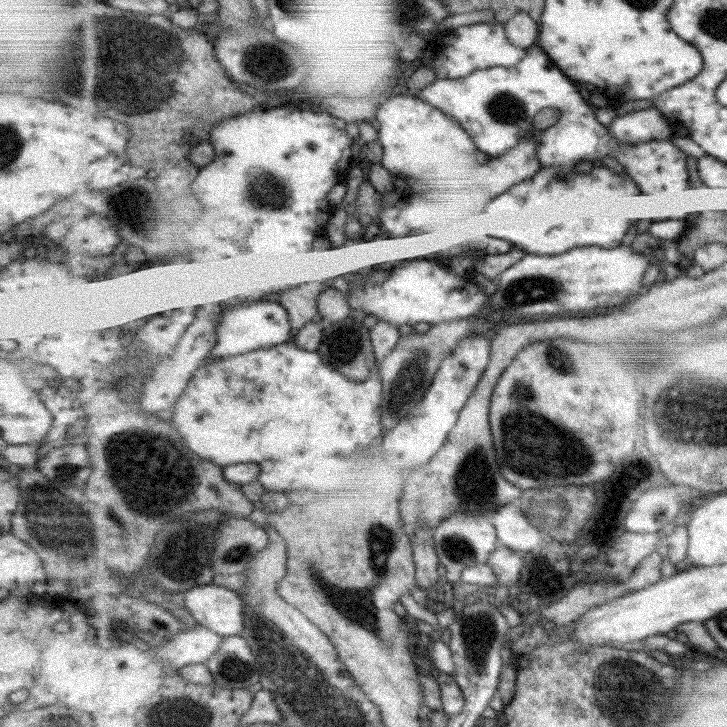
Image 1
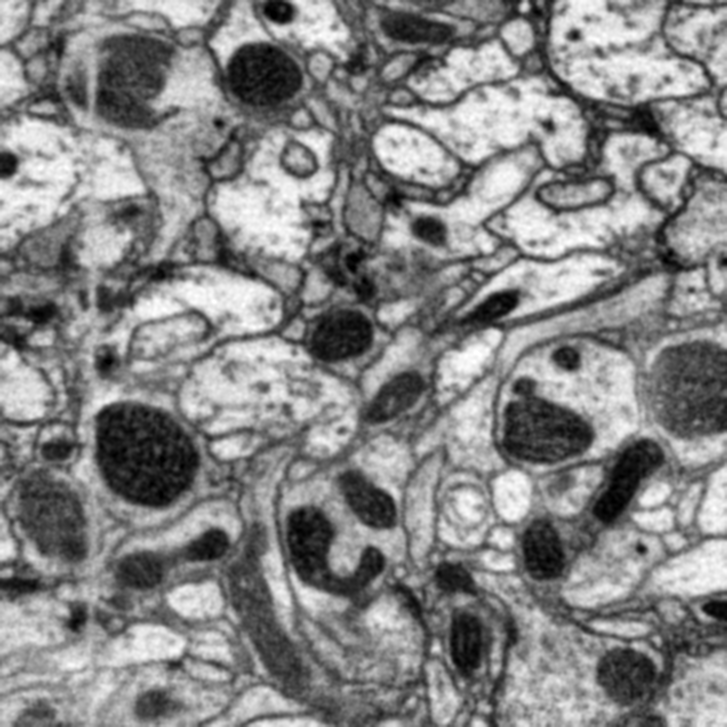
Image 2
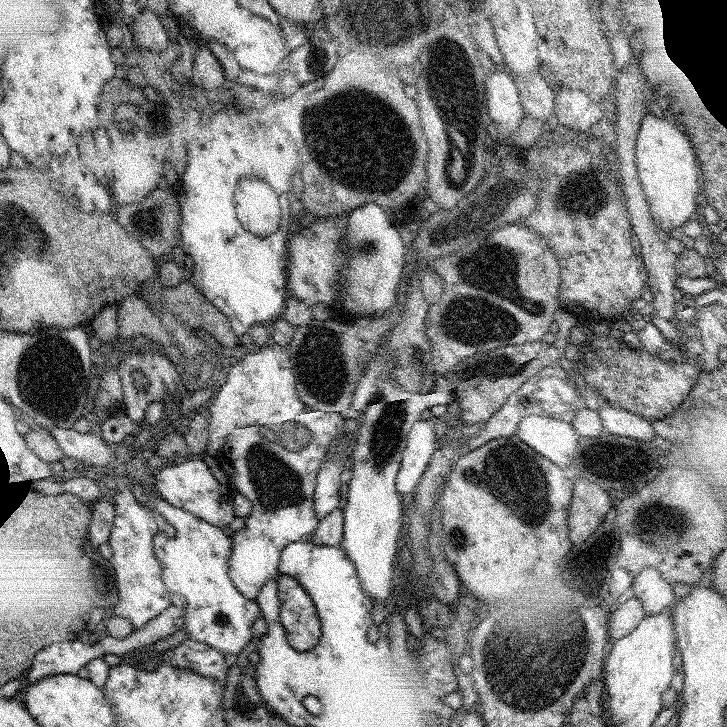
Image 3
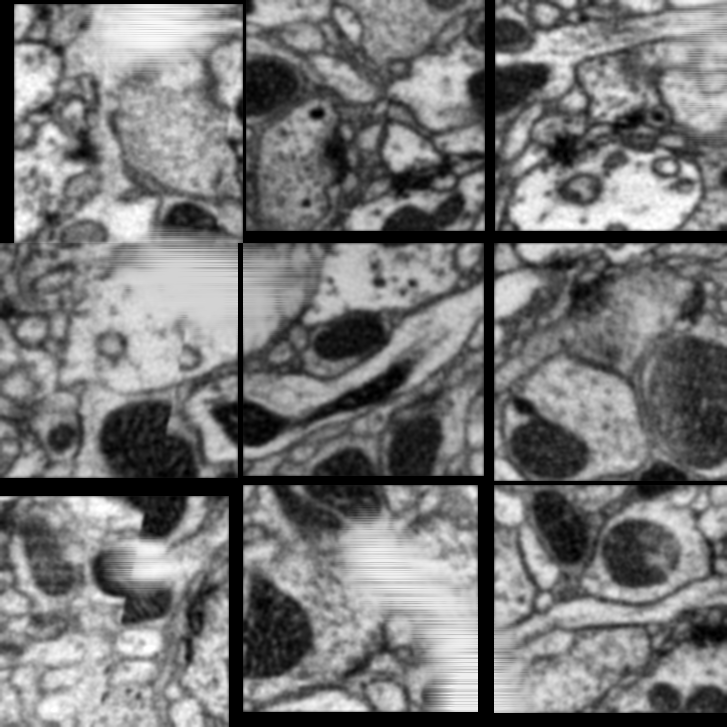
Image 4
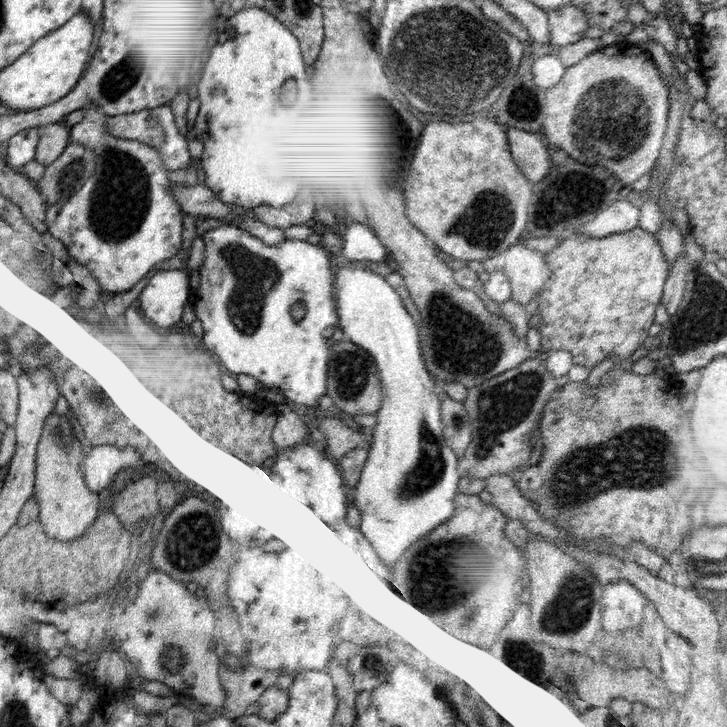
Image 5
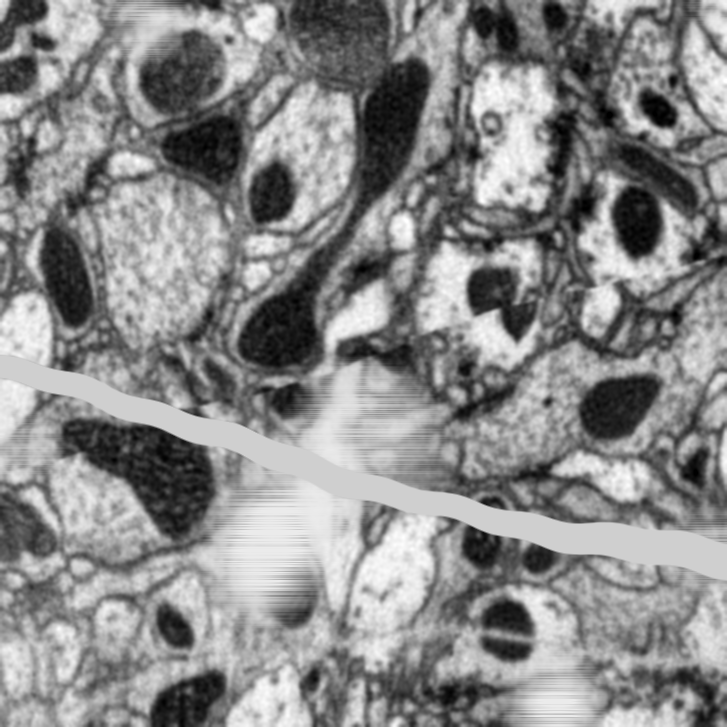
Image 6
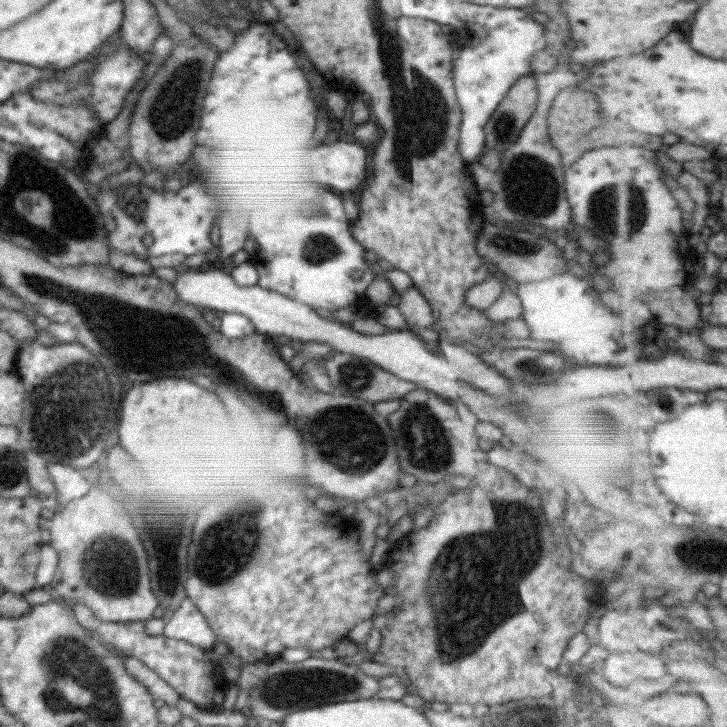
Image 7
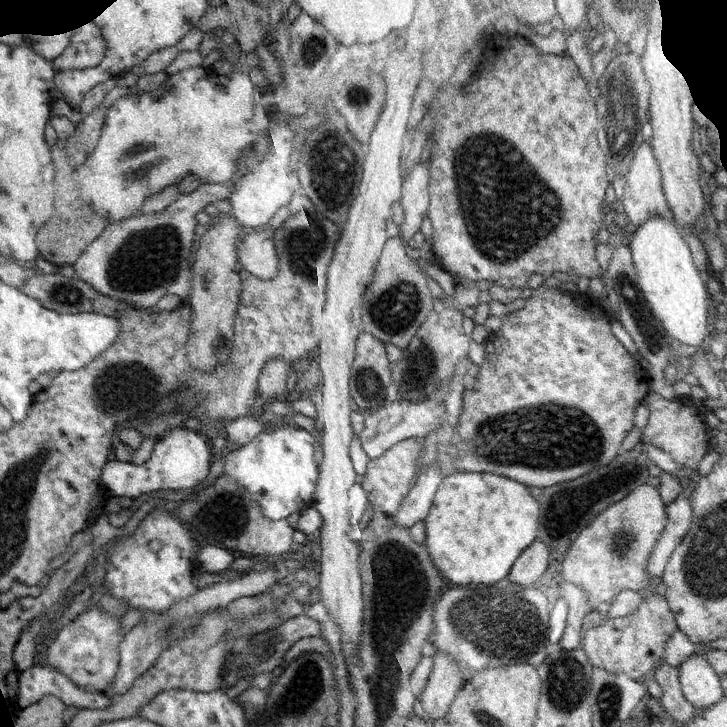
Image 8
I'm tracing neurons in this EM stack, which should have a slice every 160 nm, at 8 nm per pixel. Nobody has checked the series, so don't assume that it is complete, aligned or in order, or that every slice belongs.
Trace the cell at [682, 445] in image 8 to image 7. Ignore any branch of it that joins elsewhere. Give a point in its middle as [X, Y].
[188, 669]

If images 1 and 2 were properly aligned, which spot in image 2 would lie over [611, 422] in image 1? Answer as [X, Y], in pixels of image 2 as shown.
[616, 400]

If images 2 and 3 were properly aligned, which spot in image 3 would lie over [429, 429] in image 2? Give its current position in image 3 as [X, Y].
[472, 389]

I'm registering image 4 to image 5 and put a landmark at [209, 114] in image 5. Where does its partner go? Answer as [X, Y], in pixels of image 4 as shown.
[588, 158]

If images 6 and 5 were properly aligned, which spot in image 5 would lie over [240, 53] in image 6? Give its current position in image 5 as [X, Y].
[560, 101]

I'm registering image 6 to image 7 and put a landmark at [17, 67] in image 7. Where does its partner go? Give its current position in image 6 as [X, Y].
[663, 23]

